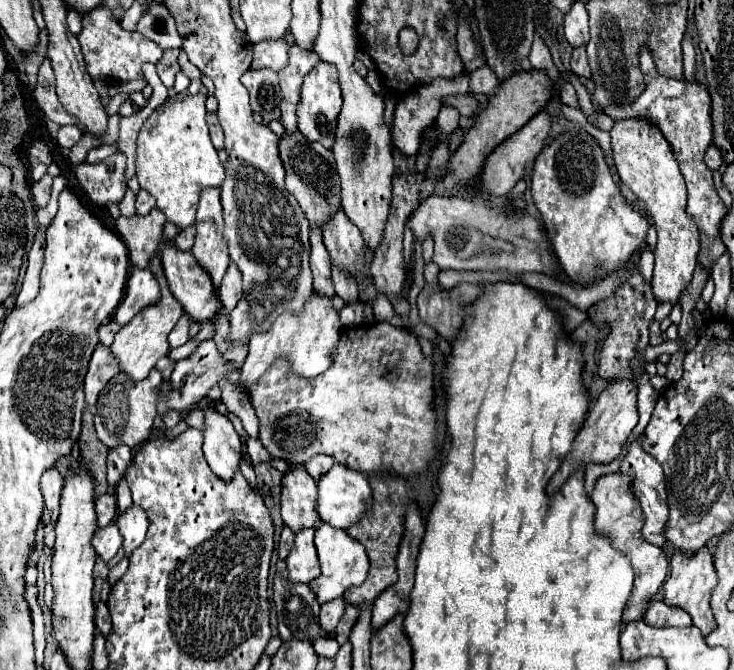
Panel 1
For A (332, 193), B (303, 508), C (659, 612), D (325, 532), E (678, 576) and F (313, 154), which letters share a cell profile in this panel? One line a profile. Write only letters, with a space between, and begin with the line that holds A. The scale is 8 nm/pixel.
A F
B
C
D
E

